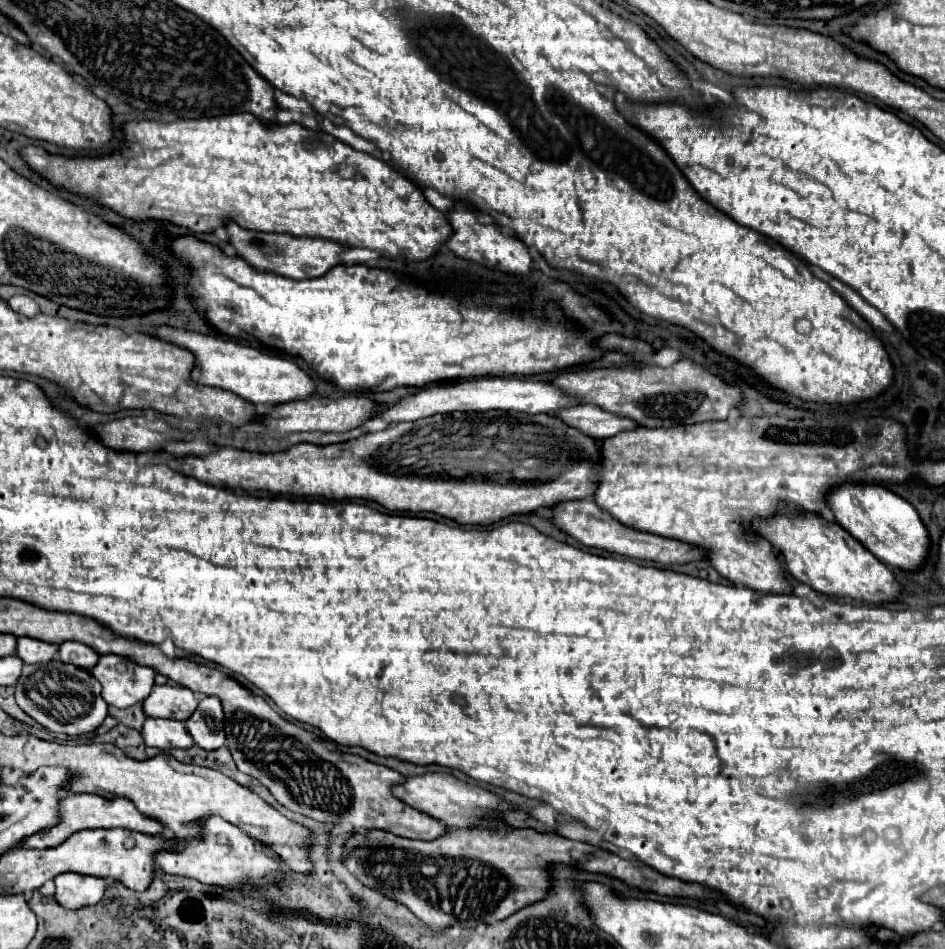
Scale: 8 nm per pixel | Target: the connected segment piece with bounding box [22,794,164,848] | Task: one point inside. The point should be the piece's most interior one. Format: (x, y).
(79, 811)

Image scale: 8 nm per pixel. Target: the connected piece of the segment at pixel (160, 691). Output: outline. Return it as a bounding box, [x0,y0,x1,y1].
[144,684,200,720]

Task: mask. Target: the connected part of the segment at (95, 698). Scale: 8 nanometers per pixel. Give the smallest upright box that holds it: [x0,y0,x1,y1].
[16,660,108,734]

